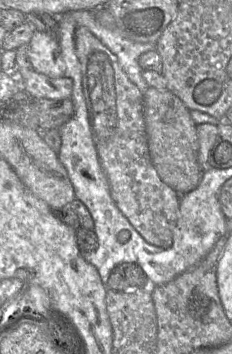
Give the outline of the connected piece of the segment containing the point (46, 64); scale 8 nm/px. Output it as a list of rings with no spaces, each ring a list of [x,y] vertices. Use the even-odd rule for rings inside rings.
[[[36,30],[28,44],[28,58],[38,73],[52,78],[64,76],[65,64],[60,57],[59,44],[54,33]]]

